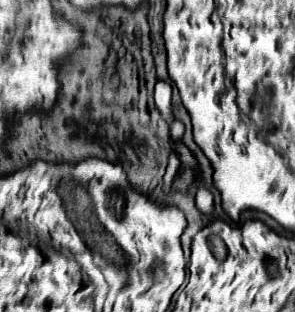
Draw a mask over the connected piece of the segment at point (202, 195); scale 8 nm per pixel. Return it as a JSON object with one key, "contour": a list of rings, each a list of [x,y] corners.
{"contour":[[[200,185],[200,187],[196,189],[195,203],[199,211],[202,211],[202,213],[206,213],[206,215],[208,216],[213,215],[214,211],[213,194],[208,189],[206,189],[204,185]]]}

